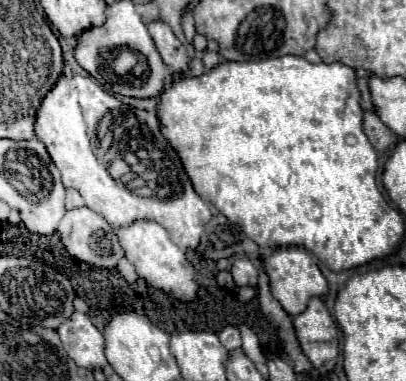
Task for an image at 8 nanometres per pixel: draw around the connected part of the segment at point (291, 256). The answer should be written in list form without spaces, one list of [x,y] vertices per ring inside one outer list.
[[[289,246],[289,248],[275,248],[269,256],[261,256],[261,264],[265,268],[265,274],[269,276],[269,286],[273,298],[285,308],[287,314],[295,316],[301,314],[307,306],[307,300],[311,296],[323,298],[327,294],[327,280],[323,278],[319,266],[315,264],[313,256],[299,246]]]

